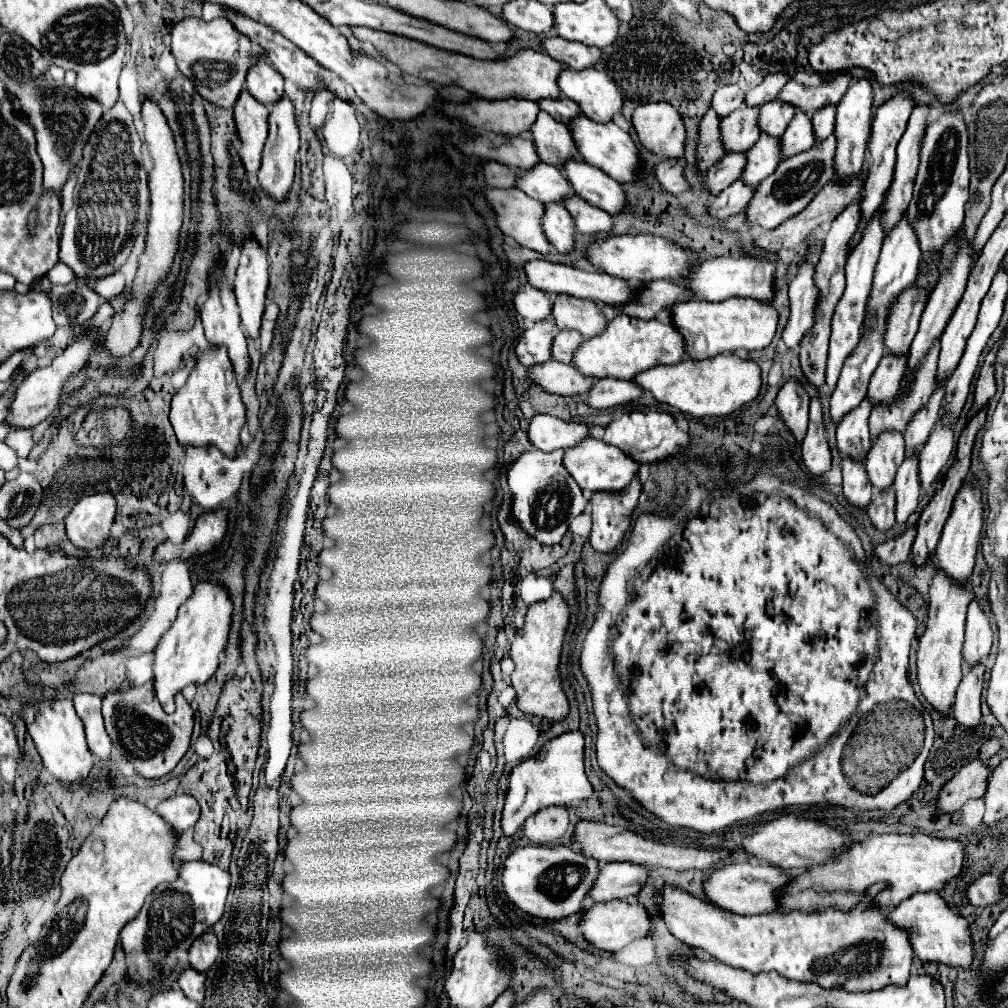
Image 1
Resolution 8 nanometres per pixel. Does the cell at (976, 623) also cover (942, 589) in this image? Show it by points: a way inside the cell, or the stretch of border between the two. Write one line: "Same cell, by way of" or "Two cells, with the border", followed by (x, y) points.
Two cells, with the border (964, 659), (962, 651), (964, 646), (964, 633), (968, 605), (972, 603), (974, 599), (976, 599)

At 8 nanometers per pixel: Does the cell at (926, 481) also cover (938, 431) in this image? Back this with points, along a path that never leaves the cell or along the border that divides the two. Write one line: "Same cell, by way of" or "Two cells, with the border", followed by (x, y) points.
Same cell, by way of (934, 467)

